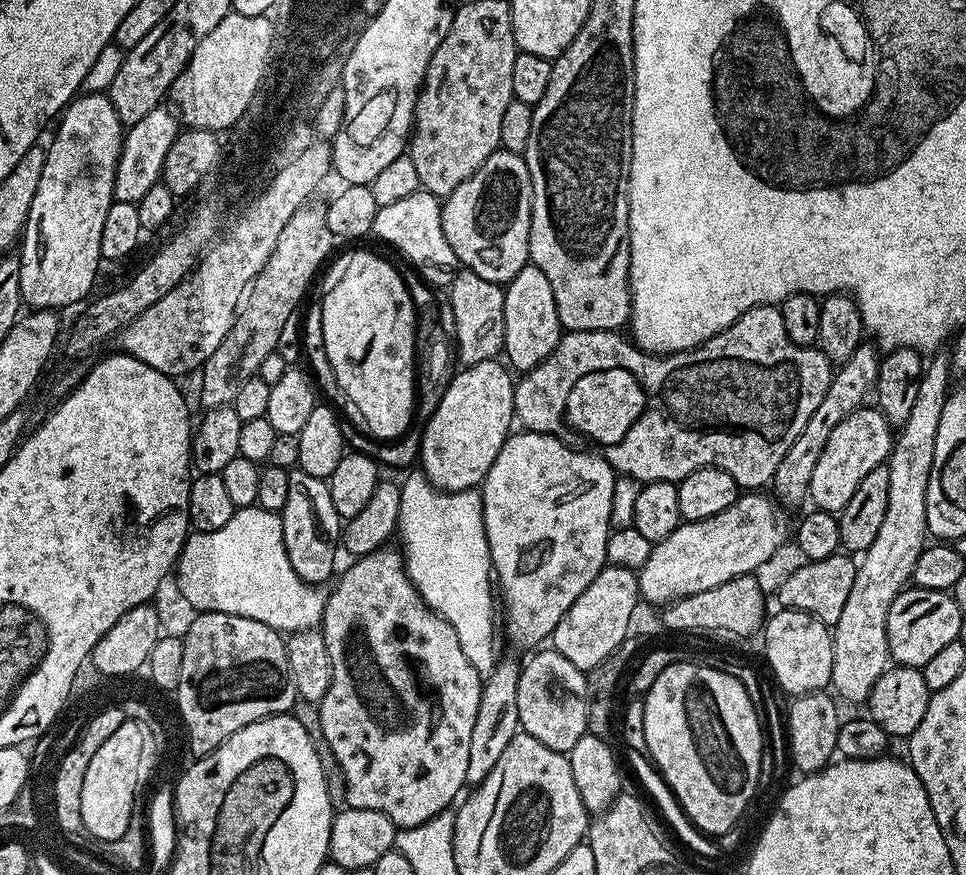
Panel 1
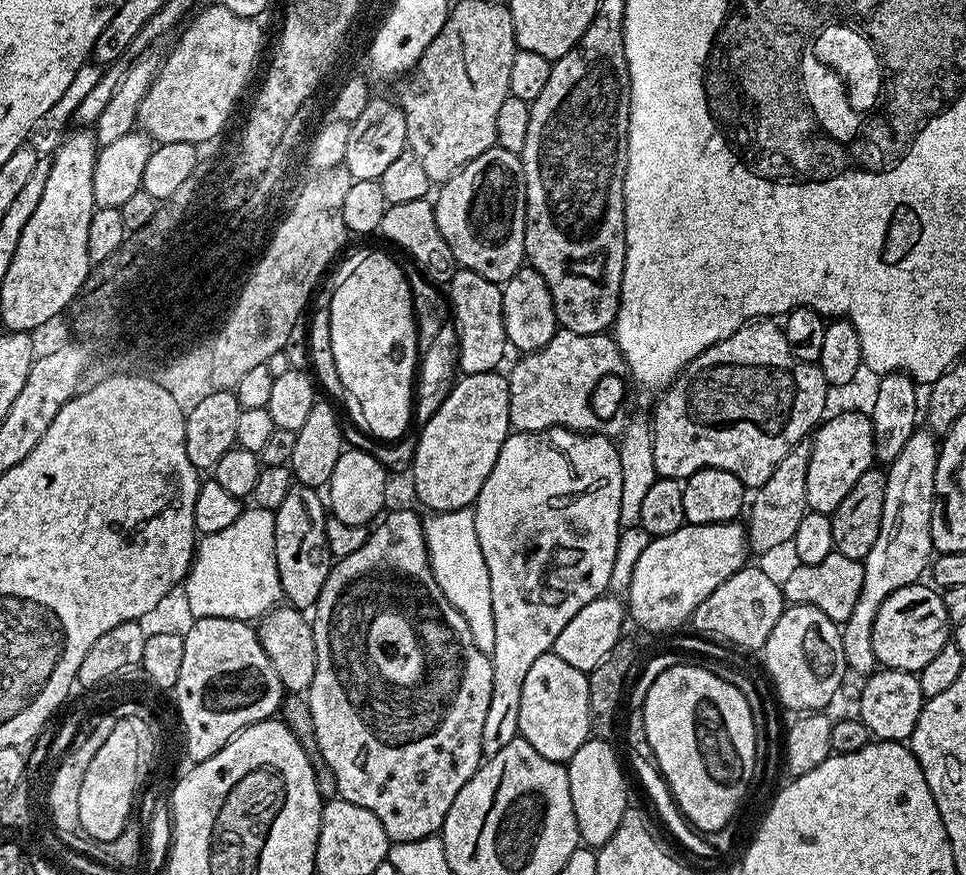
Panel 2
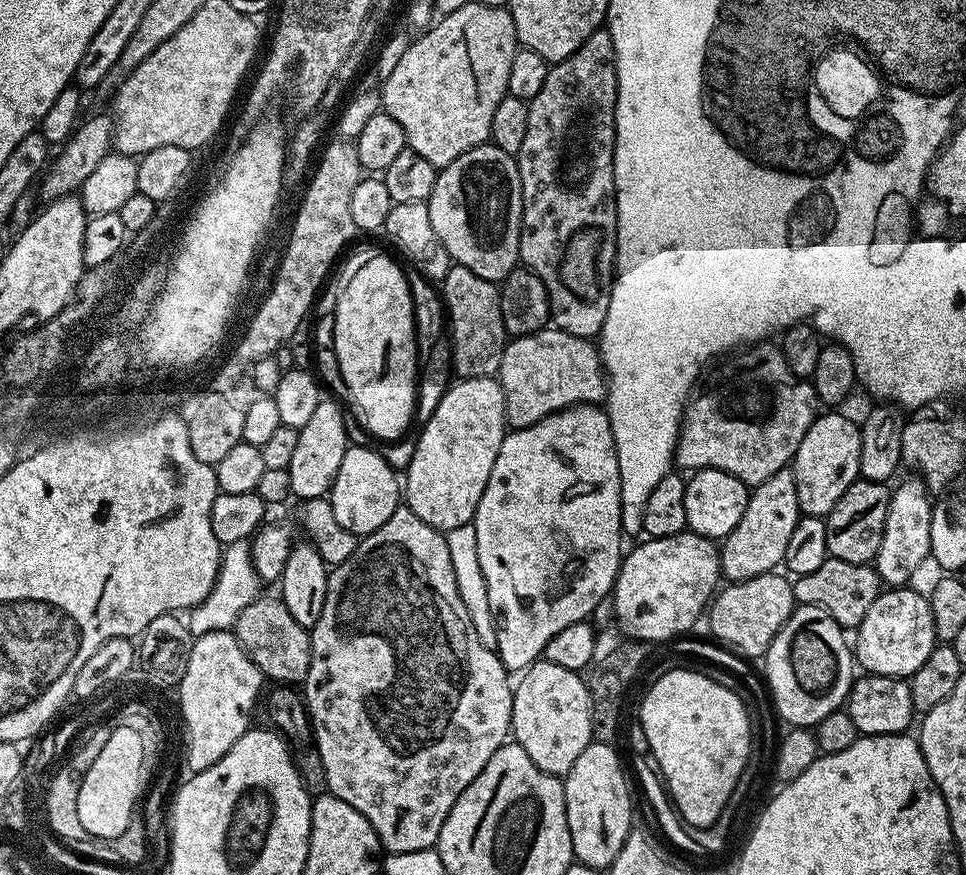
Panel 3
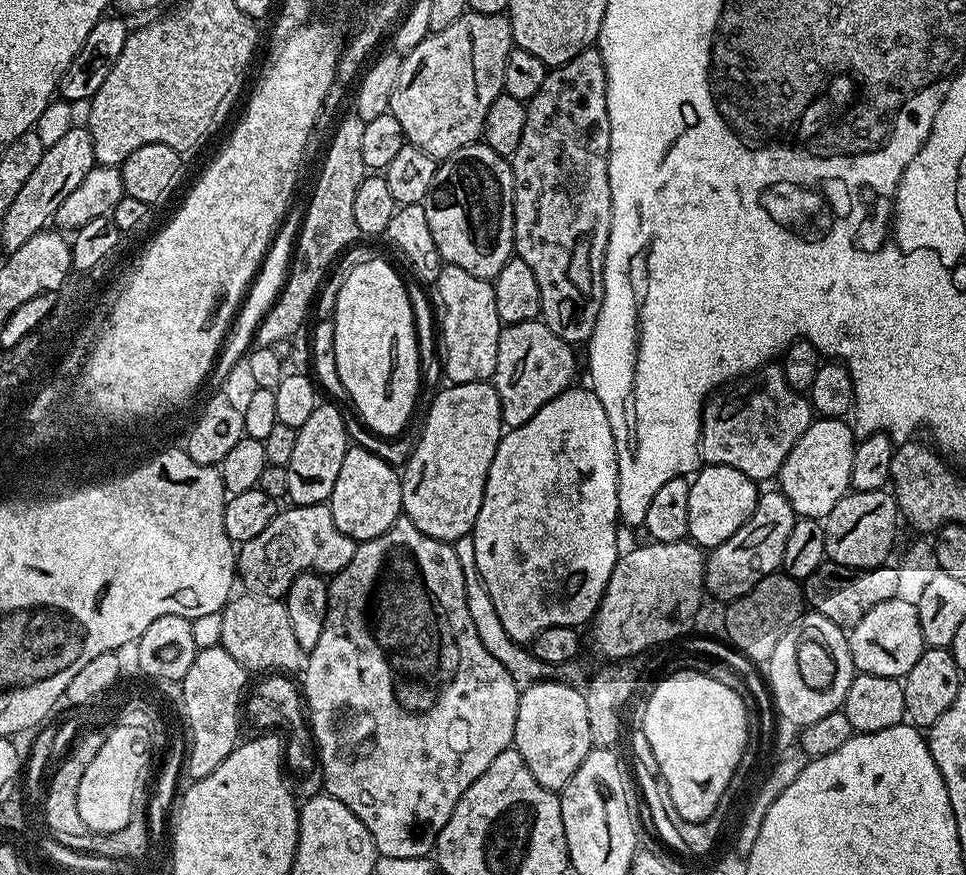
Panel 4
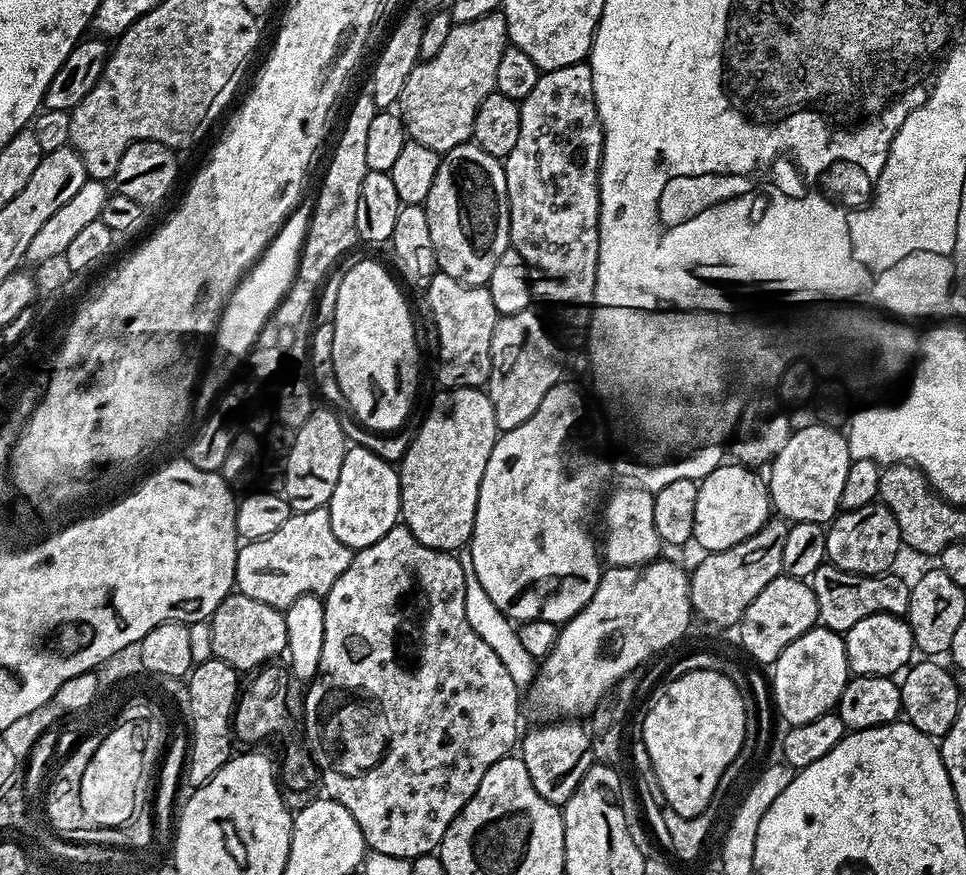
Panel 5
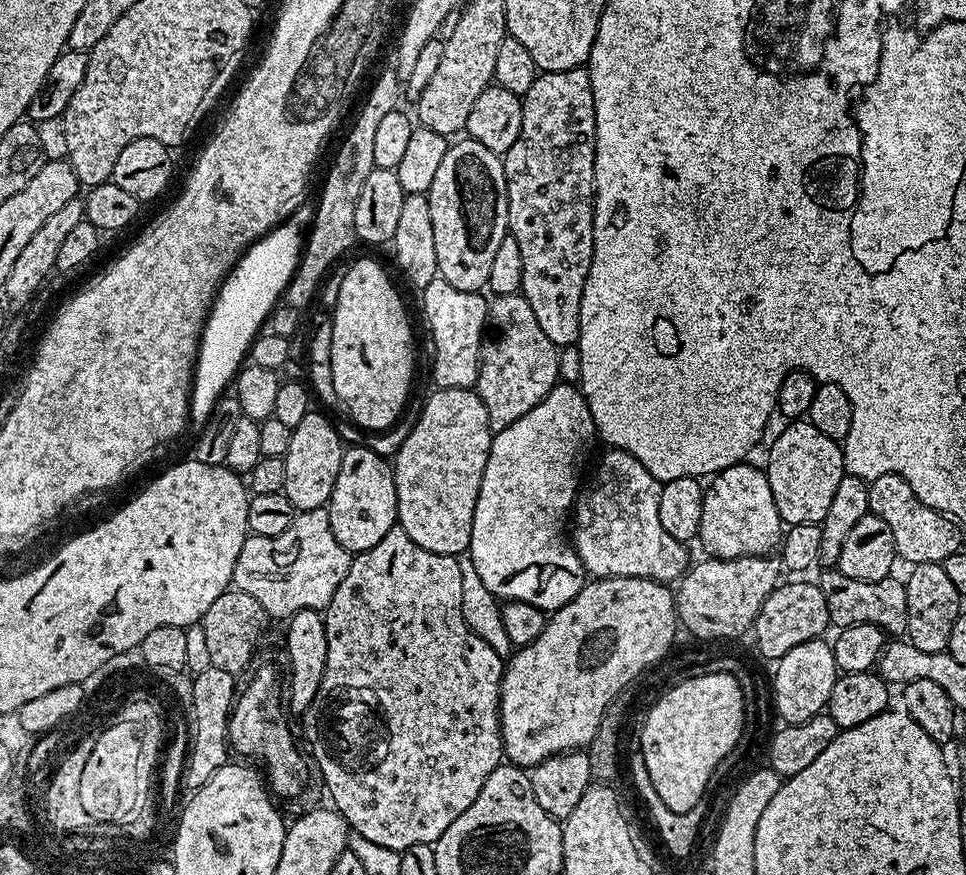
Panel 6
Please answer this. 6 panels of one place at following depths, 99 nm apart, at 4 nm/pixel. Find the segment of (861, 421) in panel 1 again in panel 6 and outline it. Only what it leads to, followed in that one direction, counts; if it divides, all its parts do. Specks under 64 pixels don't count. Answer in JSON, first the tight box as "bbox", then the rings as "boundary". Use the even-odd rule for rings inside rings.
{"bbox":[766,418,844,525],"boundary":[[[806,418],[793,420],[783,425],[785,428],[776,436],[772,449],[768,452],[766,471],[770,482],[770,494],[774,494],[774,506],[778,506],[778,514],[785,525],[818,524],[826,518],[826,510],[834,498],[838,482],[842,482],[844,471],[844,449],[837,441],[826,438],[822,430],[818,430]]]}

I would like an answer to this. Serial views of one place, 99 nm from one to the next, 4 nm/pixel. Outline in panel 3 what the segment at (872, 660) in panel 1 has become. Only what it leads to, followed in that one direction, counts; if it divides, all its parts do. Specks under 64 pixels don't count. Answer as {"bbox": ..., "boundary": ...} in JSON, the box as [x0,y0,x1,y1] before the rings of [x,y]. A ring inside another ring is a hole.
{"bbox":[874,474,933,586],"boundary":[[[912,474],[909,480],[891,489],[890,506],[886,510],[886,530],[882,534],[882,546],[874,567],[881,581],[888,586],[904,586],[930,556],[930,518],[932,517],[933,497],[919,475]]]}

